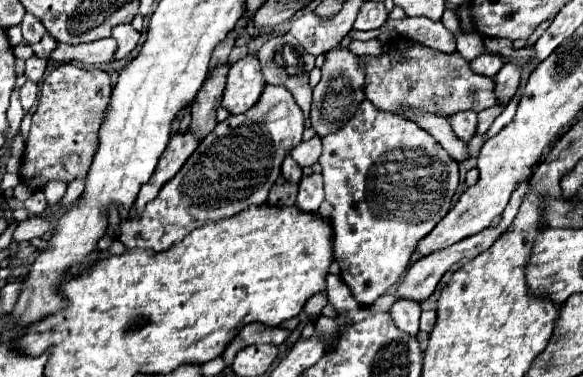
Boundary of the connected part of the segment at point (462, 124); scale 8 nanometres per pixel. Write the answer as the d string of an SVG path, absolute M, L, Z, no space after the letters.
M462 111L462 113L456 113L456 115L450 117L450 123L452 123L454 133L456 133L462 141L466 141L466 143L476 135L478 119L476 119L476 113L474 113L474 111Z

